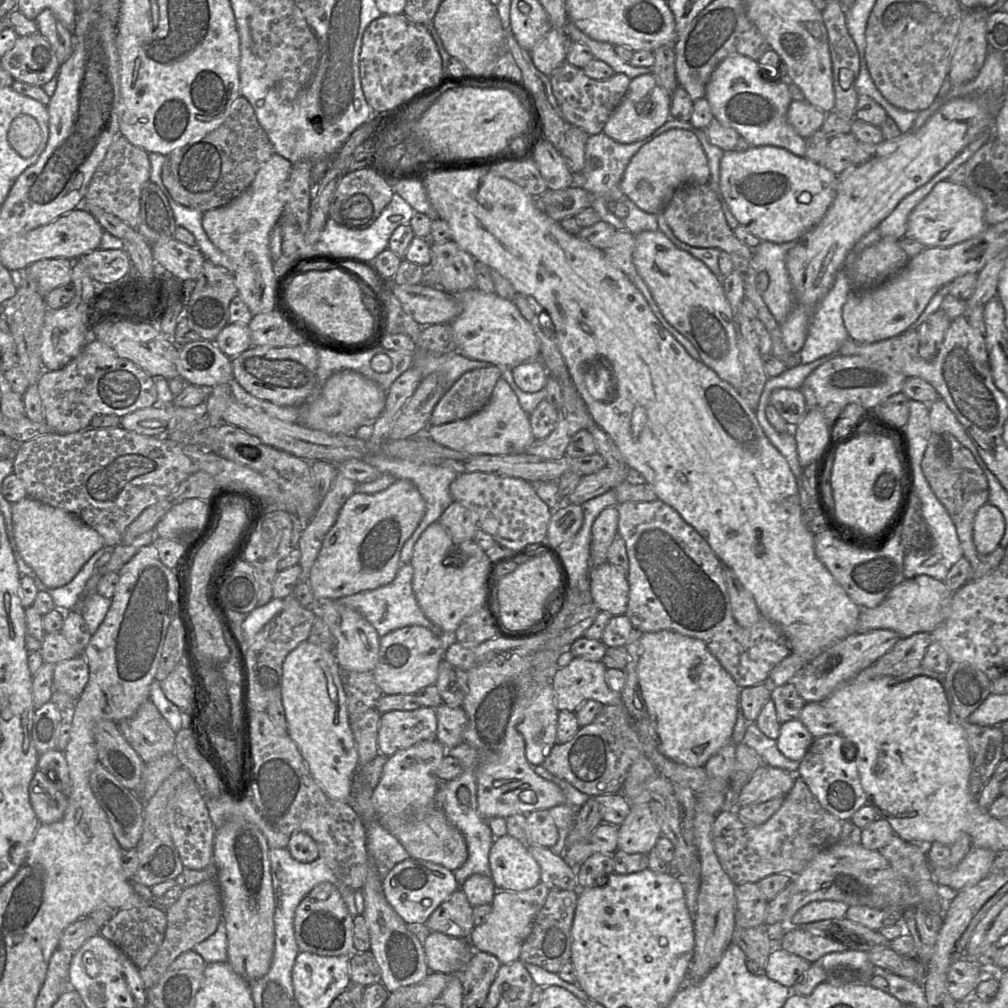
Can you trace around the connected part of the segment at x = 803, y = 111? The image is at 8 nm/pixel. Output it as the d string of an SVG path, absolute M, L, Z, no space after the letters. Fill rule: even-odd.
M806 100L792 101L787 112L787 120L803 138L821 129L827 113Z

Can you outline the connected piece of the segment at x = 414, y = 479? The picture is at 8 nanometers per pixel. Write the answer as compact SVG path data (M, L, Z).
M372 449L371 452L363 458L368 464L375 467L380 473L388 473L395 480L410 480L418 489L425 502L425 513L413 534L405 541L400 551L400 565L410 563L413 554L413 548L424 530L433 522L438 521L444 510L453 502L449 486L457 477L458 473L450 467L428 465L415 463L405 459L393 458L380 452L380 449Z

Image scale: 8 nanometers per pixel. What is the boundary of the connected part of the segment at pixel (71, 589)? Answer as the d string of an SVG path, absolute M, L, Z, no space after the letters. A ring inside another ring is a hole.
M112 548L99 549L81 568L78 574L66 585L58 588L49 588L39 578L34 578L38 591L47 591L53 599L55 608L64 607L68 610L76 609L82 597L88 579L95 572L96 562Z

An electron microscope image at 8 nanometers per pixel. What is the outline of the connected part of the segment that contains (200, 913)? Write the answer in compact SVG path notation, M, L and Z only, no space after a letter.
M215 877L191 887L182 887L178 900L165 909L167 928L163 943L146 966L140 968L144 987L152 988L169 966L184 952L210 937L222 921L222 899Z

